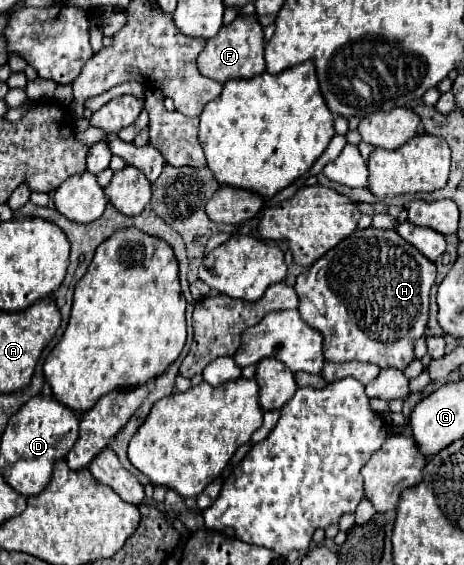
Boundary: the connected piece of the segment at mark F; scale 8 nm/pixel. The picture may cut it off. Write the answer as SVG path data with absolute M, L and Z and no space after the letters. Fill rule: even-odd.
M237 17L231 25L225 25L213 39L207 41L205 49L199 53L197 67L205 77L215 79L219 83L225 83L229 79L251 79L255 75L261 75L265 71L263 27L257 23L257 17Z

